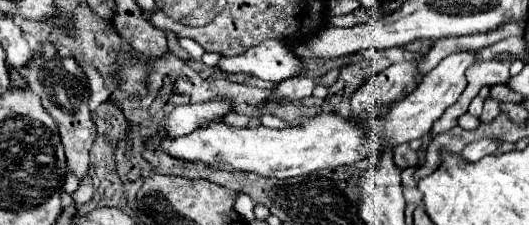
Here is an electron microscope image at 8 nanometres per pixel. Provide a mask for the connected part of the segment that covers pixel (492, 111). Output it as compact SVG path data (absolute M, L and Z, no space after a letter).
M485 99L485 105L483 105L483 119L485 121L491 121L491 119L495 119L497 115L499 115L499 111L501 111L501 101L493 101L493 99Z

